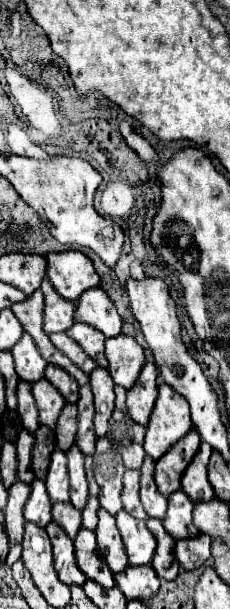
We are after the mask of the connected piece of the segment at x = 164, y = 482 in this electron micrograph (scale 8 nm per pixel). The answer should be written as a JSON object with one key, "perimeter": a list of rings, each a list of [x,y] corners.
{"perimeter":[[[196,430],[188,432],[188,436],[180,438],[158,462],[156,462],[156,486],[160,494],[170,496],[176,488],[180,488],[180,478],[186,466],[192,462],[194,454],[200,446],[200,434]]]}

